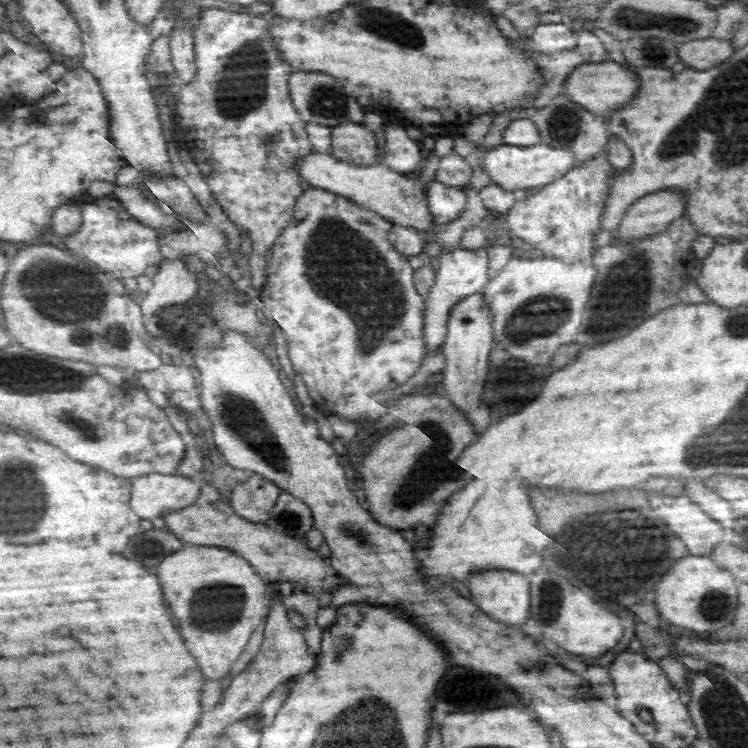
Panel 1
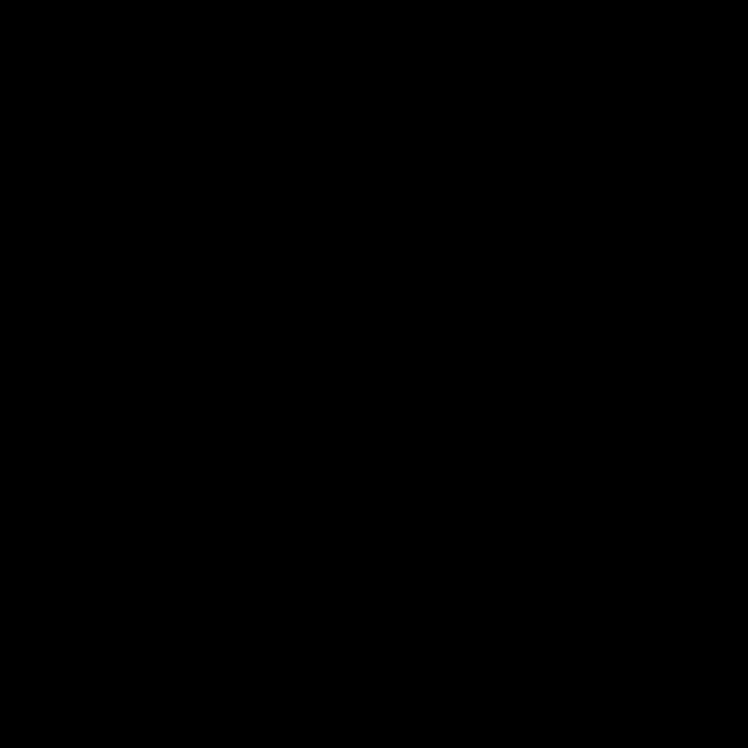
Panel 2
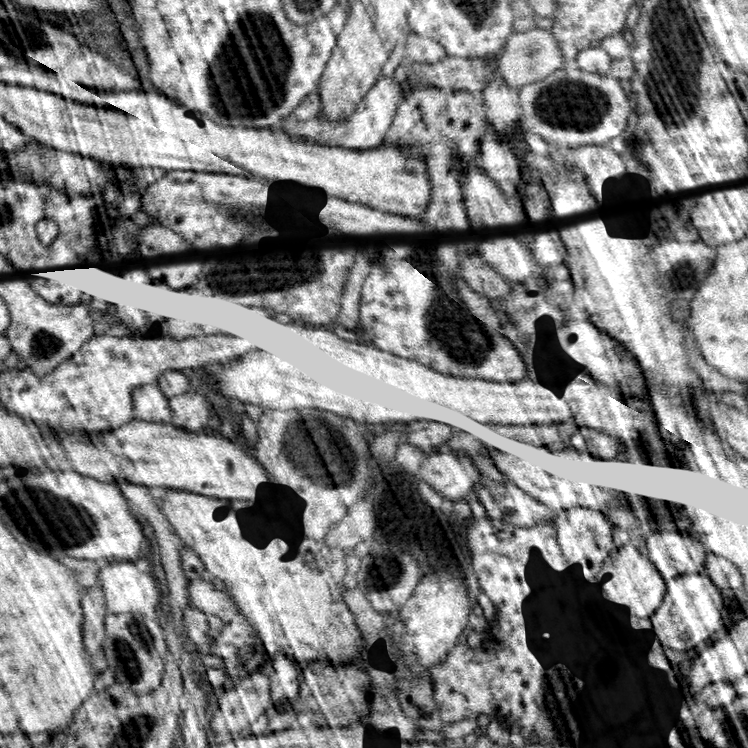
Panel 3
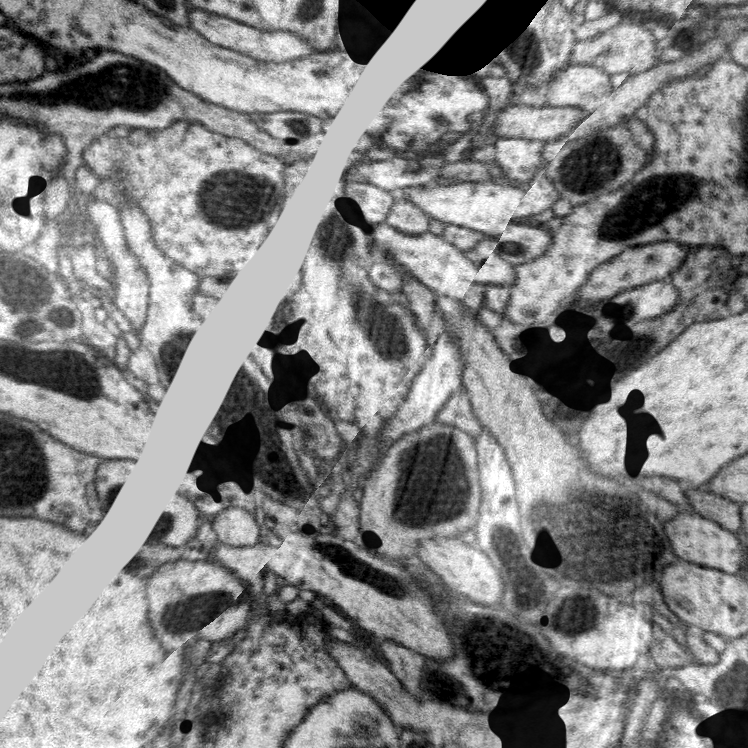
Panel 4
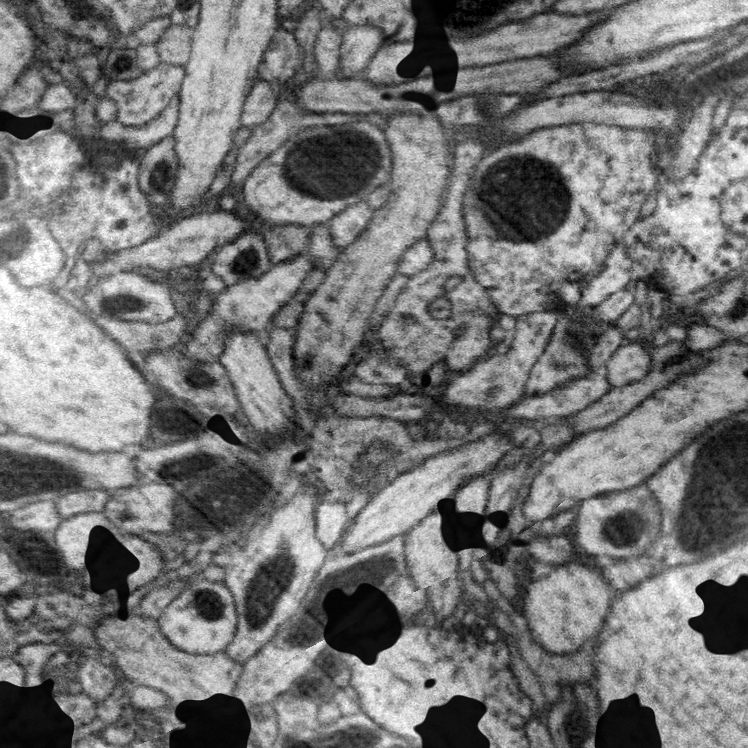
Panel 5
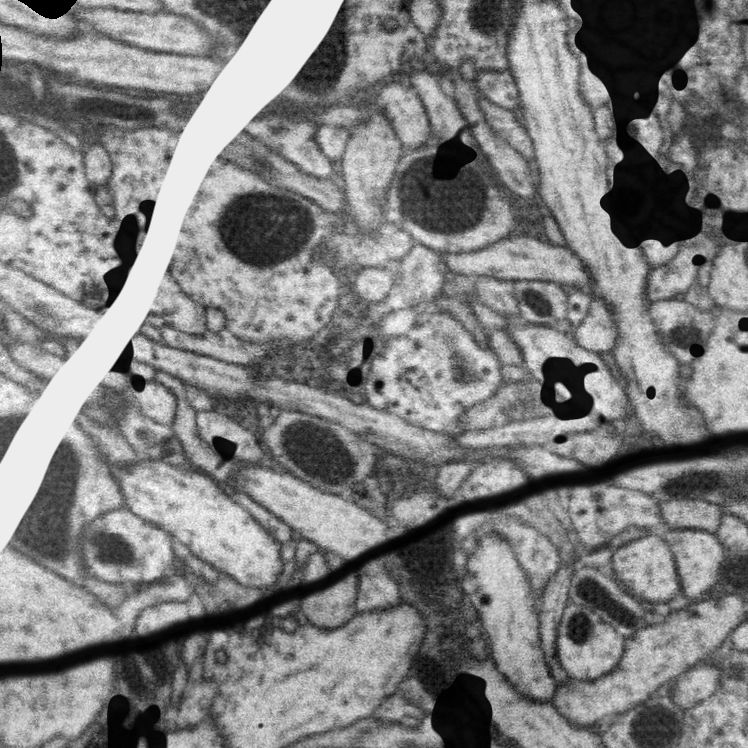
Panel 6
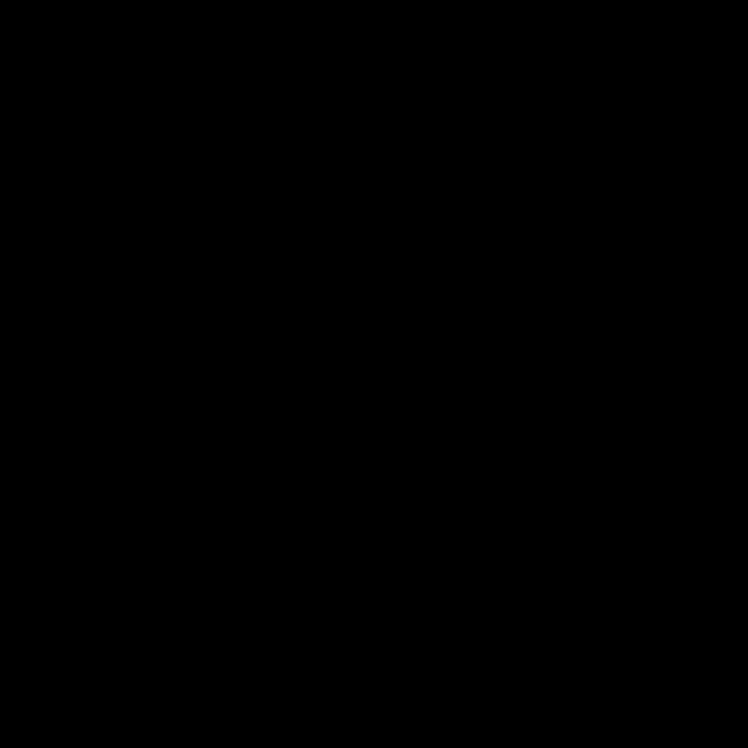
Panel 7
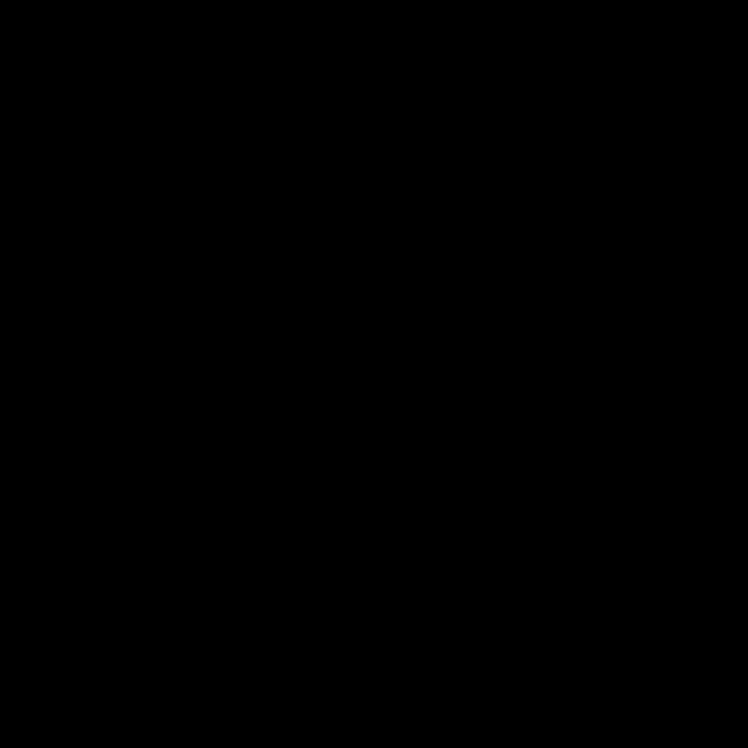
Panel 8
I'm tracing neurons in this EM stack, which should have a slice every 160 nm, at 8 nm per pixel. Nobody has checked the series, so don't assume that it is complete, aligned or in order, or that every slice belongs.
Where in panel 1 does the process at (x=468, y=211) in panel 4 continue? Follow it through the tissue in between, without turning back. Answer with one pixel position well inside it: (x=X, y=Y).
(x=517, y=169)

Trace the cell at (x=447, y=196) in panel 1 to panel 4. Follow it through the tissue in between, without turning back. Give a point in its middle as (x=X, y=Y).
(x=518, y=243)

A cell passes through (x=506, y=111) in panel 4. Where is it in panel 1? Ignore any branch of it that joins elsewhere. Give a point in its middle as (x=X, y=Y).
(x=602, y=87)

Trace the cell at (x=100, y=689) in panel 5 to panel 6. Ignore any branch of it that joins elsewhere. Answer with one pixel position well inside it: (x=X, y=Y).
(x=697, y=683)

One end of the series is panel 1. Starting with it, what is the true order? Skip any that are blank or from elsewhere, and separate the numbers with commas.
1, 4, 5, 6, 3

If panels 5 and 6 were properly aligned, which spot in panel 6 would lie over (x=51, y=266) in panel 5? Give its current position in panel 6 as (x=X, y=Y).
(x=729, y=289)

